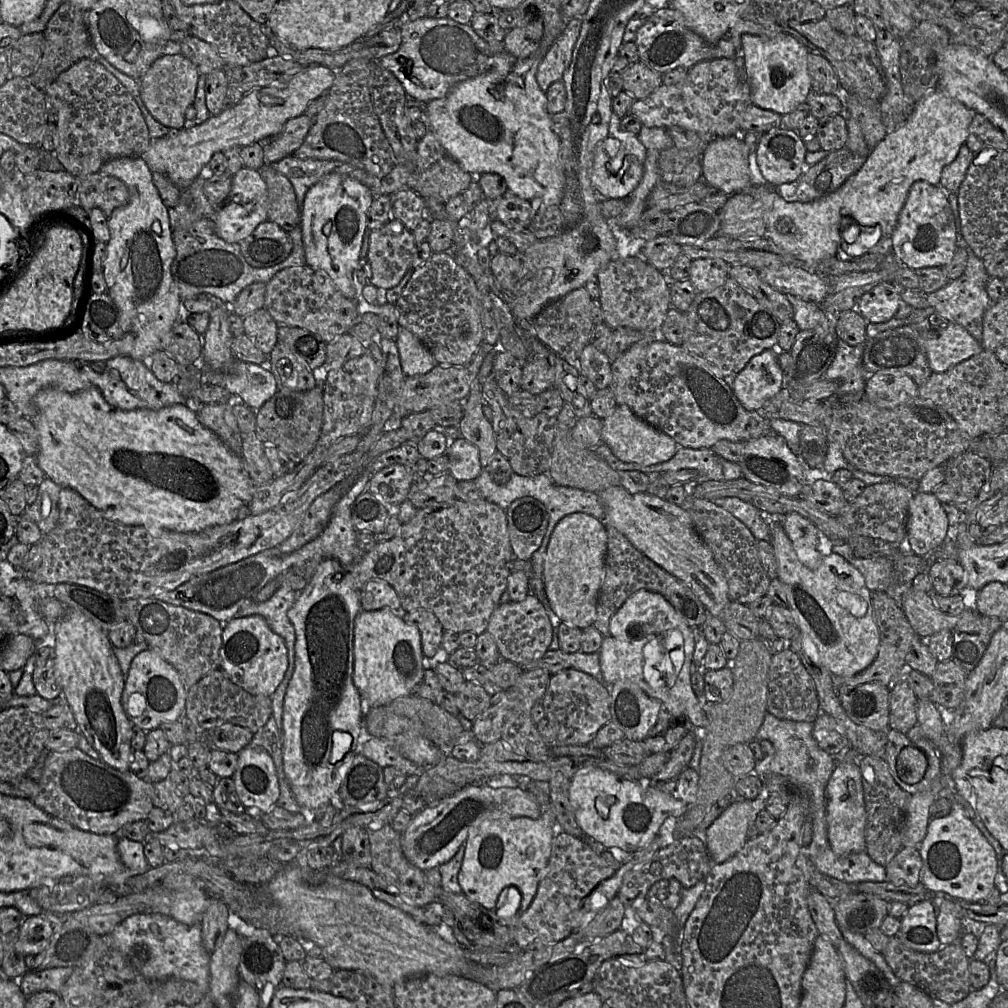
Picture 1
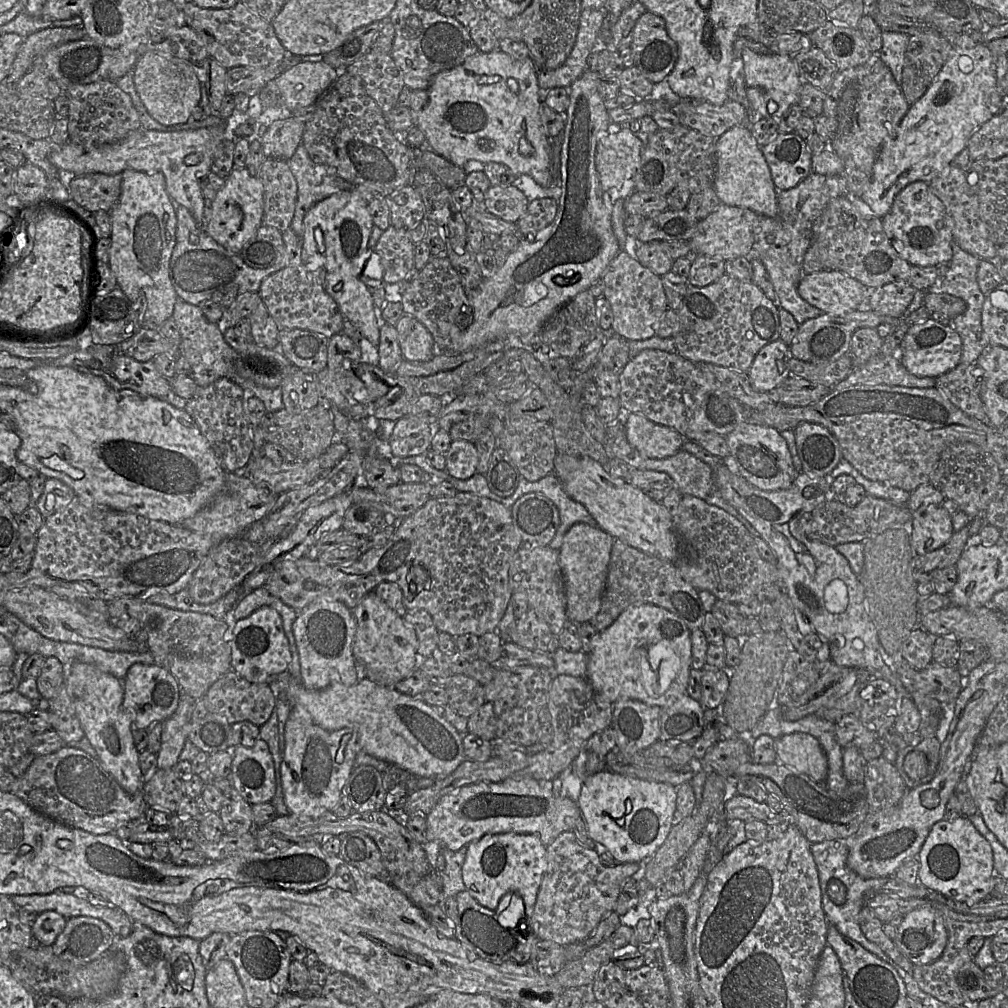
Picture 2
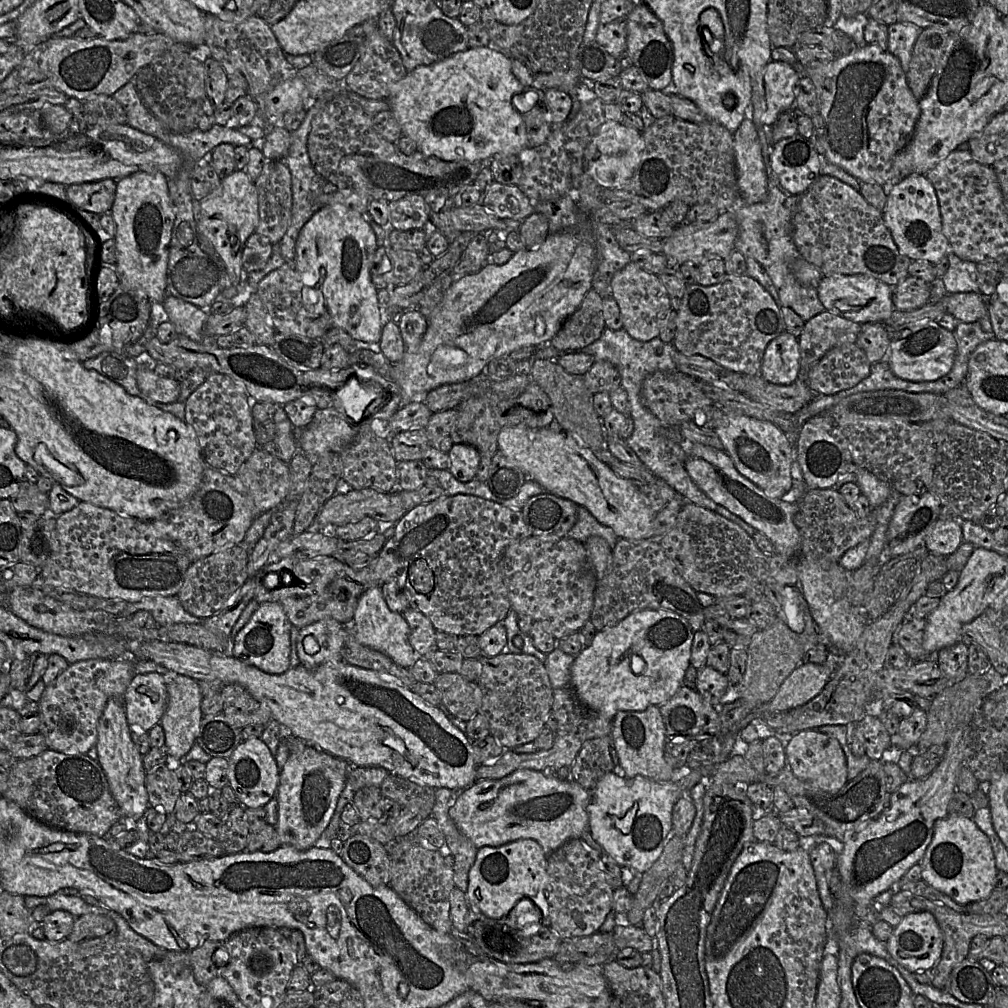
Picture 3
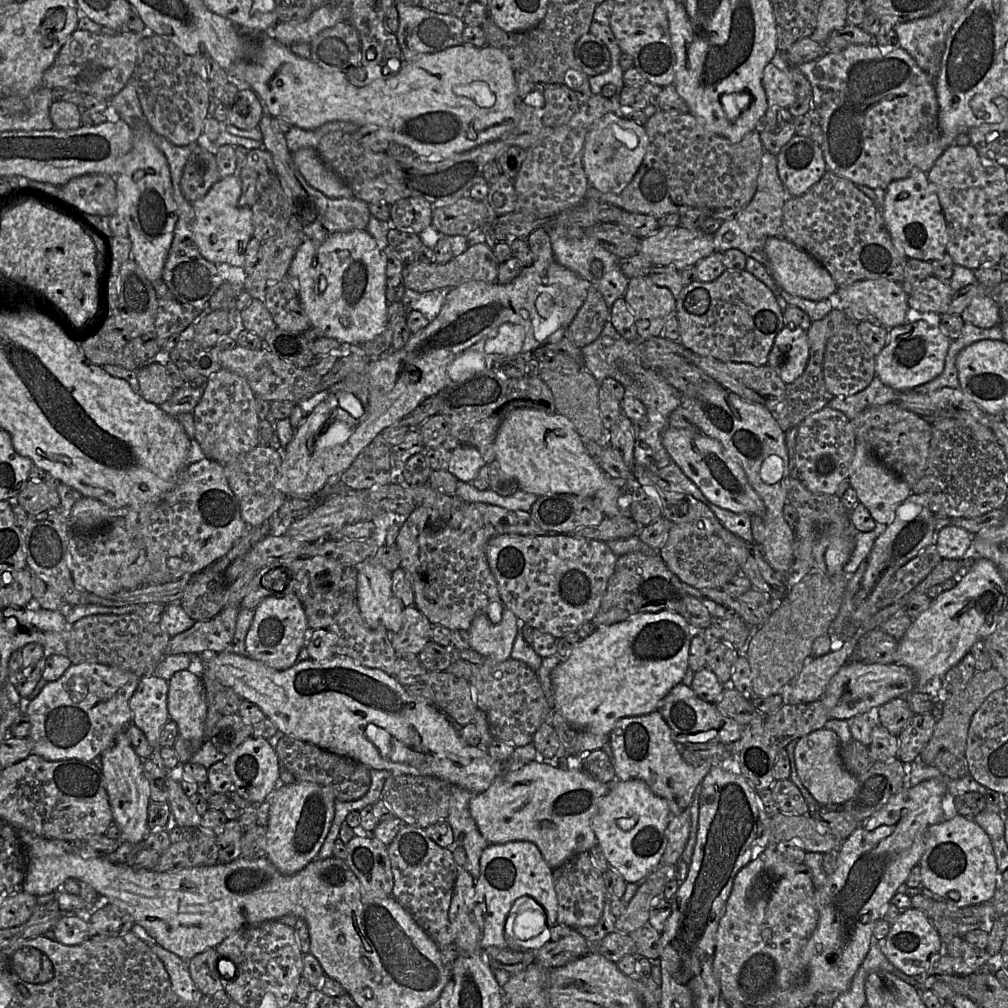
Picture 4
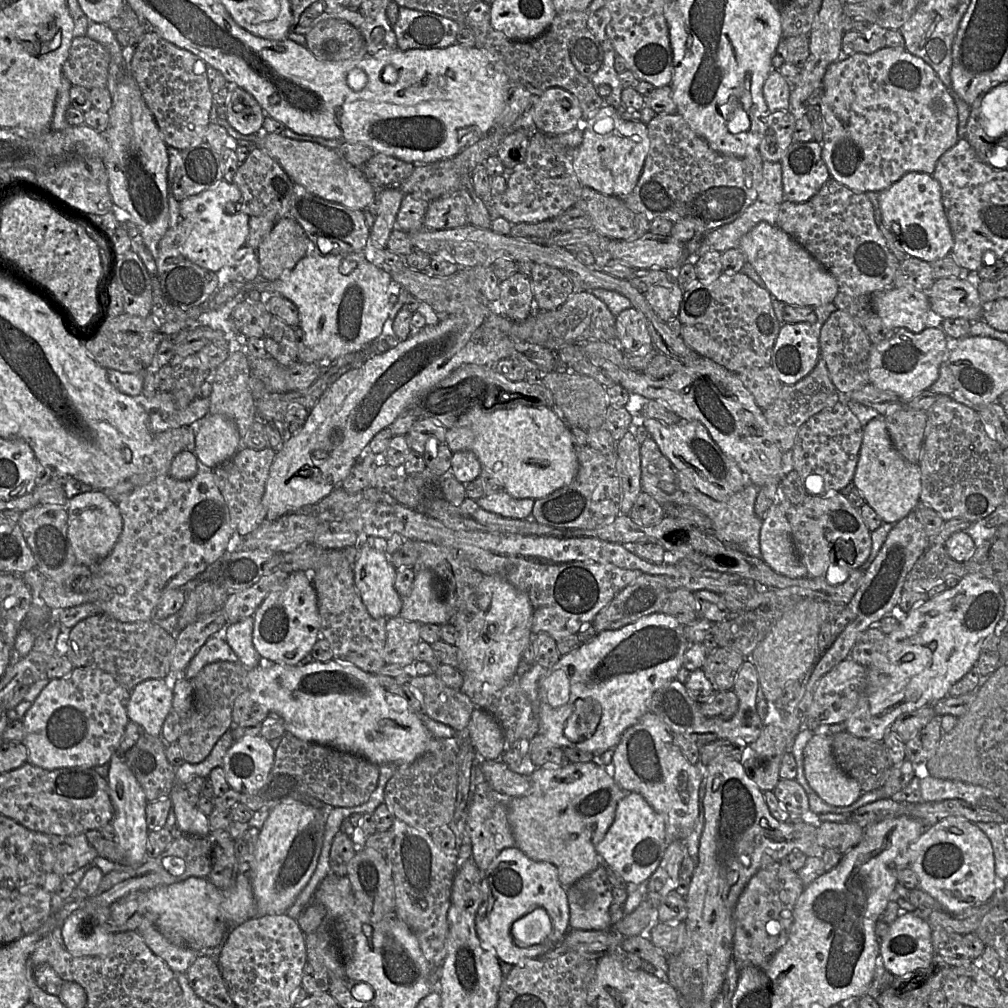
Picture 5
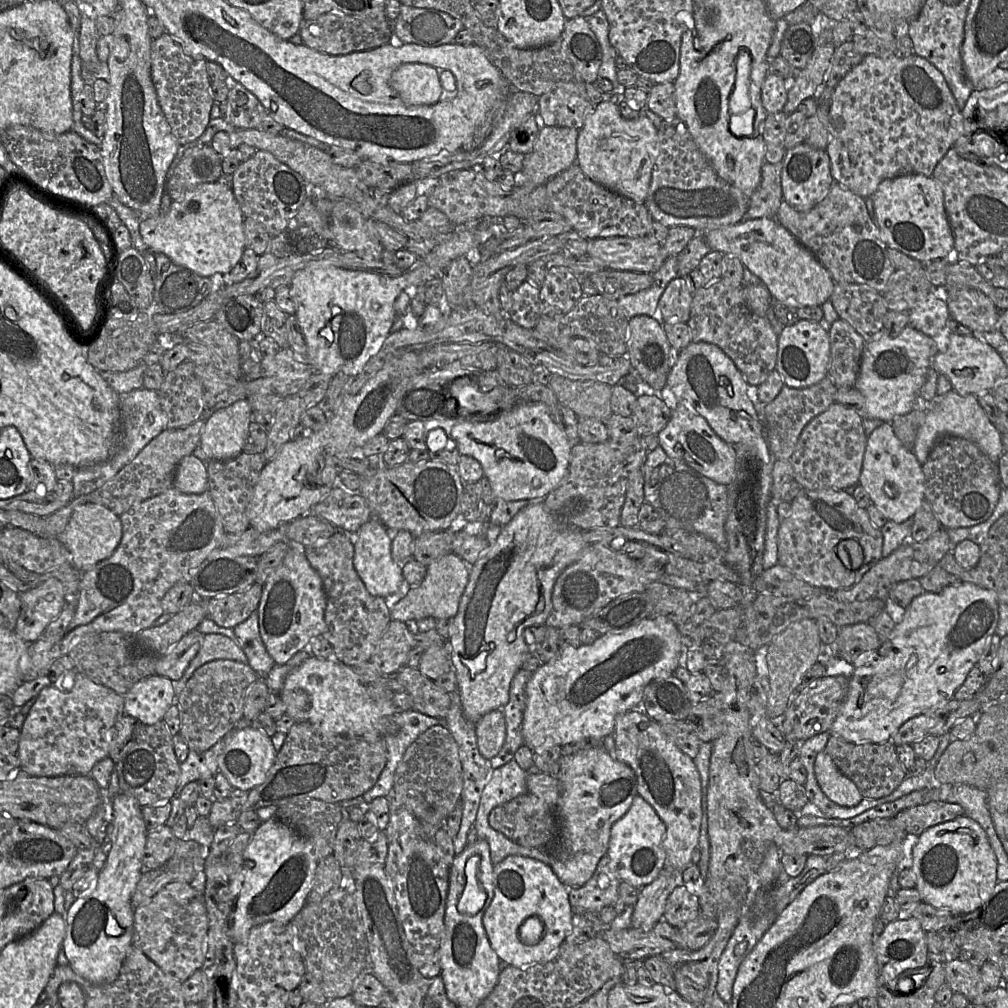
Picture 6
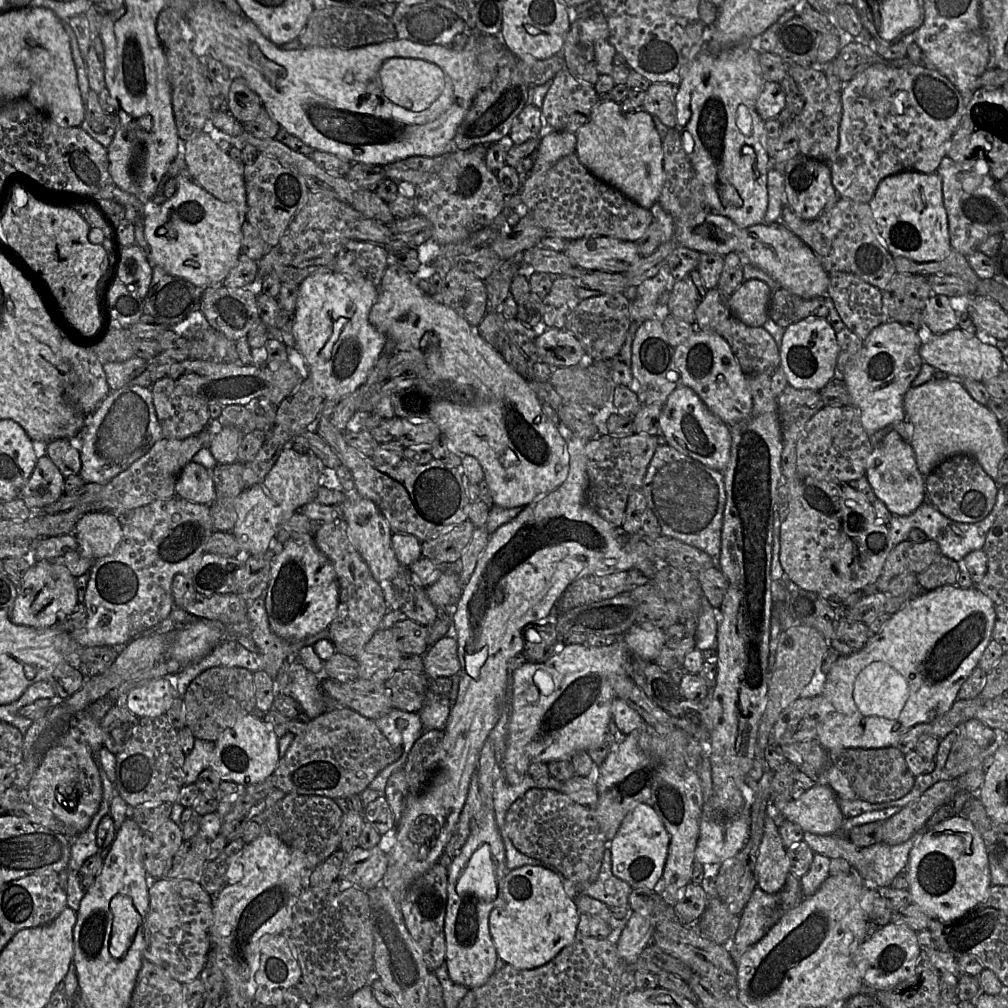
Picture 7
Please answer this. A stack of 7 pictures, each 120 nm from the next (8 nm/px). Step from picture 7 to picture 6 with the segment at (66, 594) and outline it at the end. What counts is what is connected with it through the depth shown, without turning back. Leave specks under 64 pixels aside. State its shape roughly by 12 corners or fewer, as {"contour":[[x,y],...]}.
{"contour":[[50,578],[19,595],[14,631],[31,644],[66,606]]}

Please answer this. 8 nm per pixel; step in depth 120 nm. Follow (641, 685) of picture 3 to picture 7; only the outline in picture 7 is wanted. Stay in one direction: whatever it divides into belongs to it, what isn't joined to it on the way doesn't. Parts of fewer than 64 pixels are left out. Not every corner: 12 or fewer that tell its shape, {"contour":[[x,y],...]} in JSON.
{"contour":[[663,629],[610,645],[563,645],[515,670],[499,763],[599,747],[630,654],[654,662]]}

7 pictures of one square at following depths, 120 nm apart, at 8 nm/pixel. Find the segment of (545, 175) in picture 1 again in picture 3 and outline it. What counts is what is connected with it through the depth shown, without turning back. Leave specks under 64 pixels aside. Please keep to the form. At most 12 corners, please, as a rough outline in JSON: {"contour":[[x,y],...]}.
{"contour":[[498,48],[420,65],[388,97],[443,161],[528,147],[525,94]]}

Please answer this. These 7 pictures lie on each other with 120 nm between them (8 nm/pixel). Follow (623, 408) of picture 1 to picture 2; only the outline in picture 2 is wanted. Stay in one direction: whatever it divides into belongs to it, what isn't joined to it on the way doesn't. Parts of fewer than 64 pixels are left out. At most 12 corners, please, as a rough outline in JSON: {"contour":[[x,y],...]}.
{"contour":[[626,414],[630,445],[651,459],[674,455],[685,439],[676,430]]}

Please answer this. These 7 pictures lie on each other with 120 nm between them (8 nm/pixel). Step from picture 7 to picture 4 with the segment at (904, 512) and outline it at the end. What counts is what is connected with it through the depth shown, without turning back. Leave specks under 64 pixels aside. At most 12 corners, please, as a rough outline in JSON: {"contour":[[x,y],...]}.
{"contour":[[856,441],[849,480],[874,521],[894,520],[913,493]]}

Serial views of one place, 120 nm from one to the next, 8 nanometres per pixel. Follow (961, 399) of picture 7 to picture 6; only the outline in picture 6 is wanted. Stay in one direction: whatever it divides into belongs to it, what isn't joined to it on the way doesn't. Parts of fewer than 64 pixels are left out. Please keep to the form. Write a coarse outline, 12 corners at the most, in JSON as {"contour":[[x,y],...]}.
{"contour":[[973,394],[925,403],[913,452],[921,465],[944,436],[971,440],[996,464],[1002,433]]}

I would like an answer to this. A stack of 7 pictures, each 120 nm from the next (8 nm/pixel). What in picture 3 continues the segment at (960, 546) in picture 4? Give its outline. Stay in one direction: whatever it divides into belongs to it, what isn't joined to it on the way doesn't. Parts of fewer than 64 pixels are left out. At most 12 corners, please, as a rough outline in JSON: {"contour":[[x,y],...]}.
{"contour":[[938,518],[923,546],[947,557],[963,541],[960,519]]}

